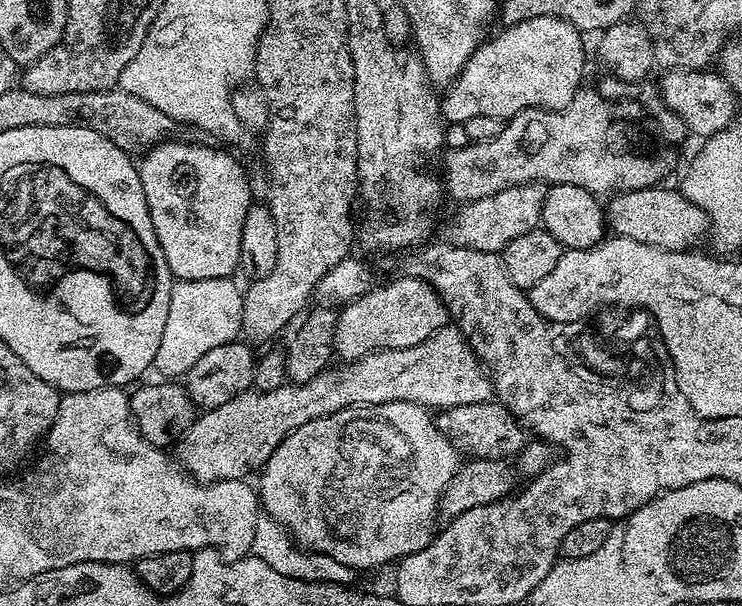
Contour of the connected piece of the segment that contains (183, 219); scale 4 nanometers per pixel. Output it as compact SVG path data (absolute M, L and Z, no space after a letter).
M165 142L156 144L143 153L139 161L140 181L150 210L150 222L162 246L166 266L176 280L222 279L231 277L240 267L242 226L254 203L251 196L249 173L231 156L231 151L220 146L207 148L196 142Z

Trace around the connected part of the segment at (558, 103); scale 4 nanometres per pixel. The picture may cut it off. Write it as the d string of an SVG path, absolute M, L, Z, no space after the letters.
M543 16L542 18L530 18L526 22L518 22L517 24L507 25L496 37L485 39L480 47L474 50L472 57L466 62L464 69L456 75L456 79L443 89L442 99L440 100L440 115L447 123L466 123L470 118L478 118L485 116L486 118L498 118L502 122L507 122L512 117L524 112L527 108L549 108L550 110L562 110L566 106L570 106L570 102L575 98L576 93L581 91L582 84L580 79L584 76L584 44L582 41L582 33L576 29L570 22L566 22L562 18L554 18L553 16Z

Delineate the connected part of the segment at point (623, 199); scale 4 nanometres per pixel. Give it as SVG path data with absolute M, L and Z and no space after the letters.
M657 186L617 192L606 204L606 224L617 236L625 236L634 242L646 242L655 248L671 252L687 252L697 247L696 239L710 228L708 216L685 198L683 191Z

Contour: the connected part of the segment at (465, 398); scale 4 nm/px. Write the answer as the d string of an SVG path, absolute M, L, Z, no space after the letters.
M445 326L438 329L438 331L430 338L426 338L426 342L418 342L418 346L410 346L409 348L383 348L381 352L371 352L366 354L360 360L353 360L351 362L344 362L337 366L329 366L324 369L322 374L318 374L314 378L310 378L310 382L302 382L301 384L294 384L286 382L281 388L274 390L266 390L265 392L257 392L249 390L238 394L234 398L230 398L230 402L225 402L223 406L217 408L209 408L201 411L197 415L196 420L190 426L190 430L186 430L186 434L181 436L179 440L175 441L174 451L175 459L178 461L181 469L194 480L199 480L201 484L213 484L214 482L222 482L223 480L243 480L251 477L257 470L263 468L264 463L270 458L273 452L282 441L290 435L294 430L298 430L298 426L306 426L306 422L310 422L314 418L322 418L334 414L343 408L355 408L362 404L385 404L386 402L414 402L415 404L422 404L429 410L447 410L454 406L464 406L466 404L487 404L493 399L494 389L492 386L492 377L488 375L481 359L476 355L471 346L466 342L464 335L460 333L459 328L455 326Z

